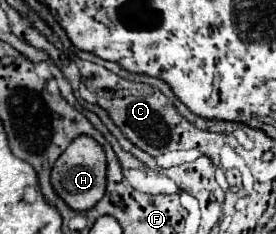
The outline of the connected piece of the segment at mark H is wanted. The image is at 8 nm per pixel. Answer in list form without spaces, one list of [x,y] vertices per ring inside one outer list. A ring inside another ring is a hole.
[[[77,136],[53,164],[51,186],[71,210],[85,212],[103,198],[105,182],[107,182],[105,172],[107,172],[107,162],[105,162],[105,152],[101,150],[101,146],[97,146],[97,142],[93,142],[93,138],[89,136]]]

